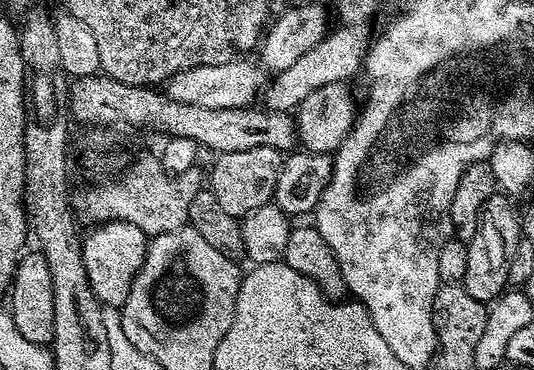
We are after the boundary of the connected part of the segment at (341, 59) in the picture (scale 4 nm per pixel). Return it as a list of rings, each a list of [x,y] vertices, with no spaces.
[[[342,23],[341,28],[334,27],[324,39],[319,41],[307,54],[303,54],[287,70],[276,73],[263,89],[263,104],[271,112],[292,113],[301,105],[307,94],[315,94],[323,86],[352,81],[352,76],[362,69],[365,55],[371,43],[370,25]]]

